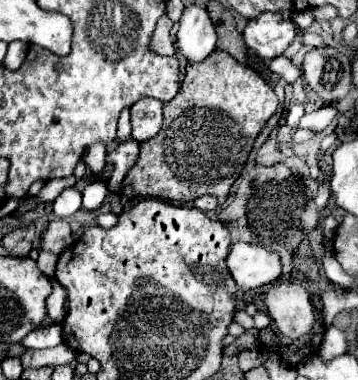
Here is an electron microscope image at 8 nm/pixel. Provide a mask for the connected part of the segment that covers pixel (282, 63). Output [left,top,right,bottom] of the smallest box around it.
[269,57,301,83]

